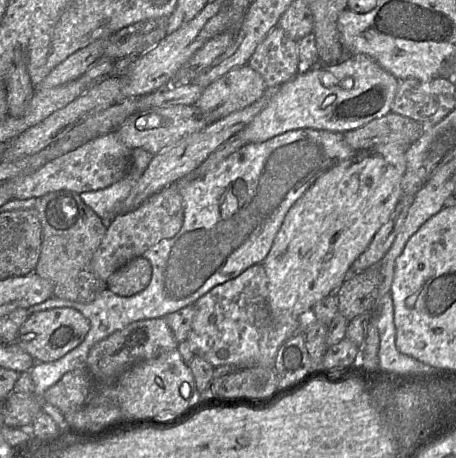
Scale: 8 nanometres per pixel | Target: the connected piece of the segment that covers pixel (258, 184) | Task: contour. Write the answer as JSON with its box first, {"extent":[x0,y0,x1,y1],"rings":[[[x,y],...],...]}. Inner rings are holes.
{"extent":[29,128,356,398],"rings":[[[312,128],[297,129],[262,143],[248,143],[230,154],[203,177],[191,178],[188,175],[174,183],[183,198],[183,225],[174,237],[159,241],[142,255],[150,261],[152,266],[151,282],[146,289],[130,297],[122,297],[106,289],[91,303],[51,297],[29,308],[30,314],[54,308],[73,308],[90,322],[90,331],[79,346],[57,361],[36,362],[32,367],[30,374],[34,383],[34,395],[42,398],[43,394],[66,373],[87,367],[90,349],[115,331],[133,322],[161,318],[187,305],[192,305],[213,287],[236,278],[254,264],[262,263],[291,207],[322,175],[354,156],[355,153],[356,151],[346,143],[343,133]]]}

